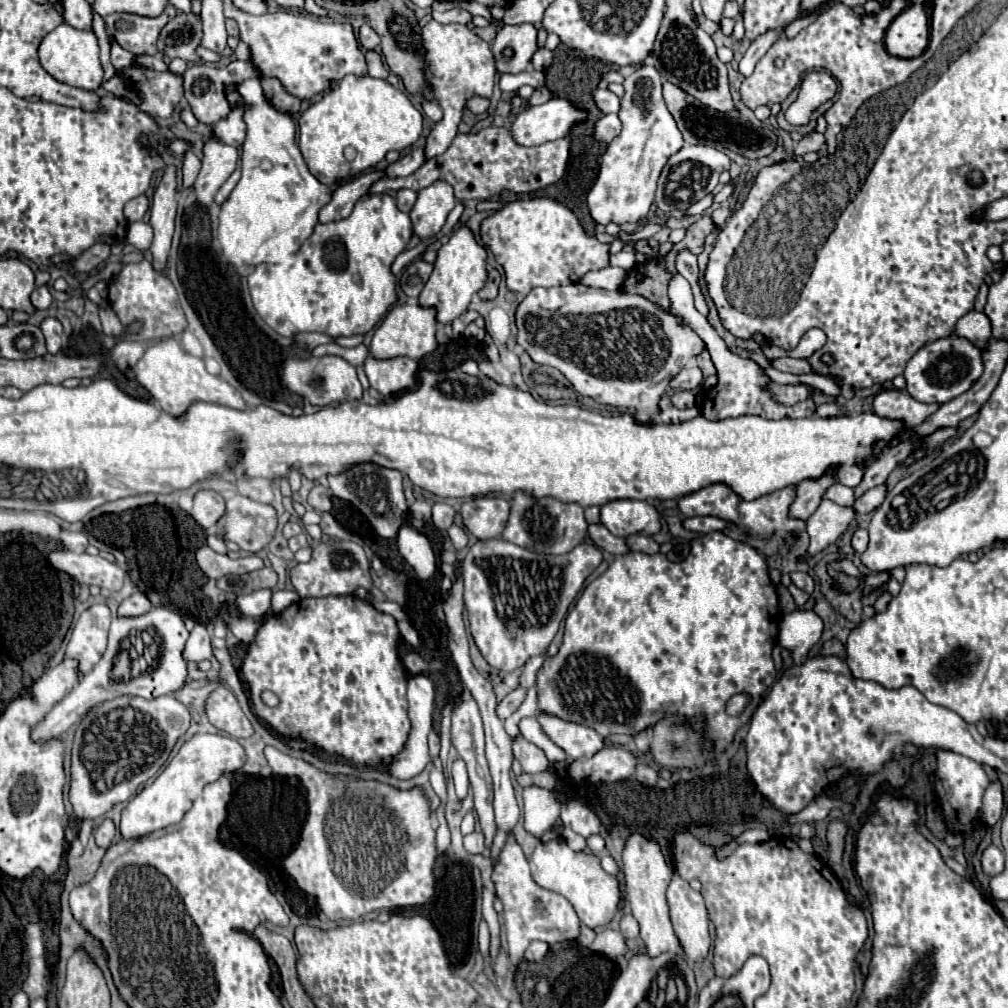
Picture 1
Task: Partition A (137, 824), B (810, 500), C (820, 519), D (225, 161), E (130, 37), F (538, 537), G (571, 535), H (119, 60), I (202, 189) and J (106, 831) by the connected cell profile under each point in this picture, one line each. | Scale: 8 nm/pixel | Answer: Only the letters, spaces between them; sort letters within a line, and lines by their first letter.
A
B
C
D I
E
F G
H
J

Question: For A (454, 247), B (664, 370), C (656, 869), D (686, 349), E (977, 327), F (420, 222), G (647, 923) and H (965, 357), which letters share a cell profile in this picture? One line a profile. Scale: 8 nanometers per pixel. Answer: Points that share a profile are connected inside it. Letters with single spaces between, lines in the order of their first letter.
A
B D
C G
E
F
H

